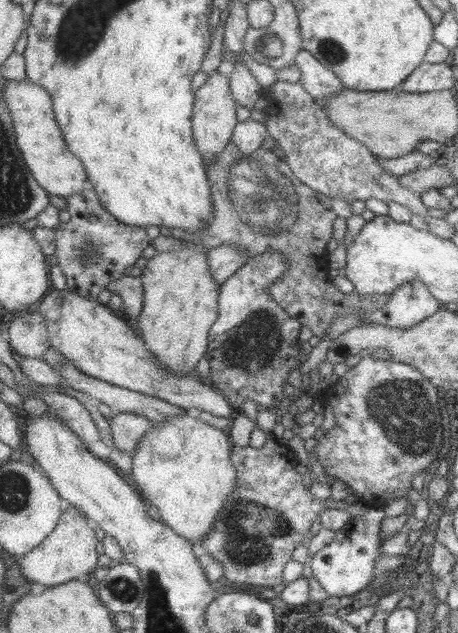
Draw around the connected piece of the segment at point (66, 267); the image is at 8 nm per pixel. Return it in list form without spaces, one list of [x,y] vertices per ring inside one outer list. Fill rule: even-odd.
[[[89,181],[78,195],[66,197],[66,211],[70,213],[69,222],[60,221],[53,229],[56,261],[66,282],[64,289],[96,300],[100,291],[106,289],[112,280],[126,275],[126,268],[136,265],[143,249],[151,241],[145,229],[121,224],[106,211]]]

